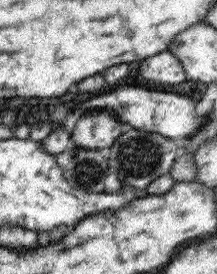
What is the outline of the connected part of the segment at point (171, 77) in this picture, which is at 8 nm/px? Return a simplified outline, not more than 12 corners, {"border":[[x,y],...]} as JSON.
{"border":[[171,51],[143,61],[145,79],[177,85],[188,81]]}

